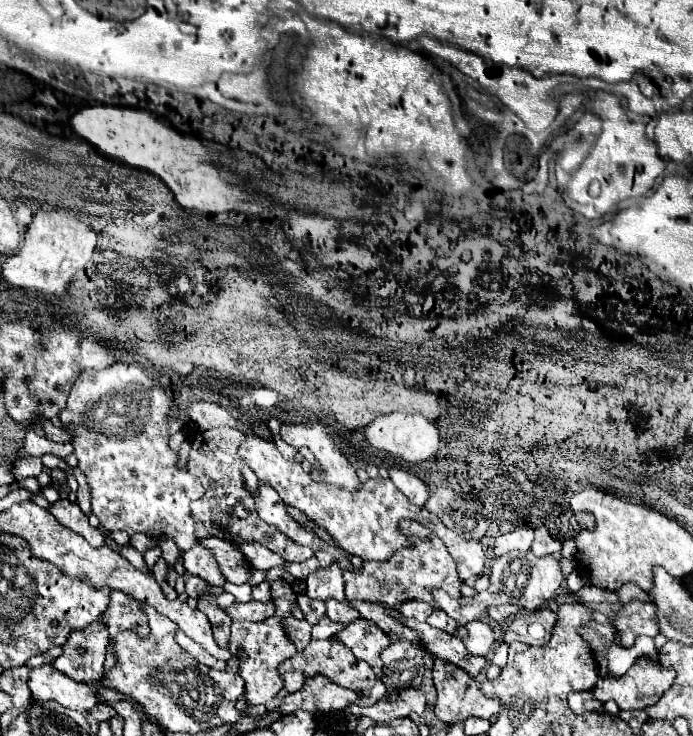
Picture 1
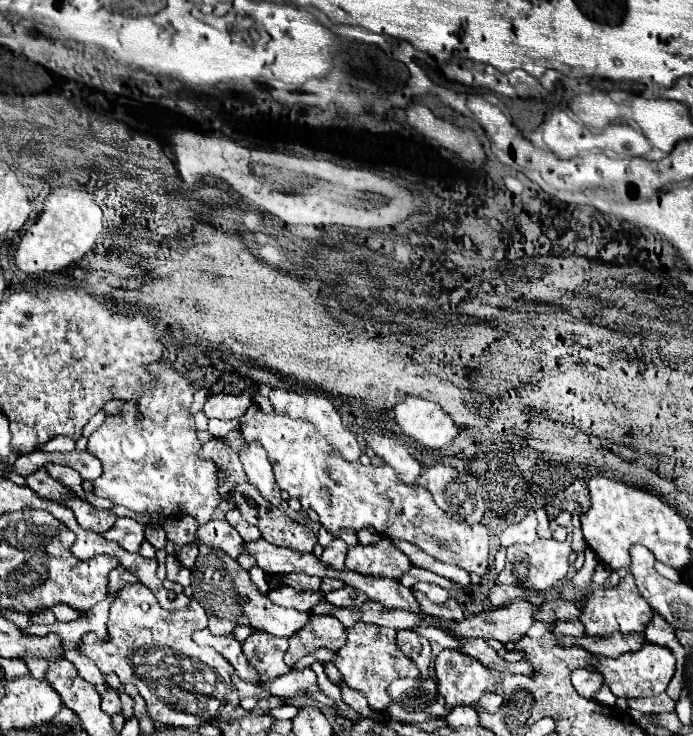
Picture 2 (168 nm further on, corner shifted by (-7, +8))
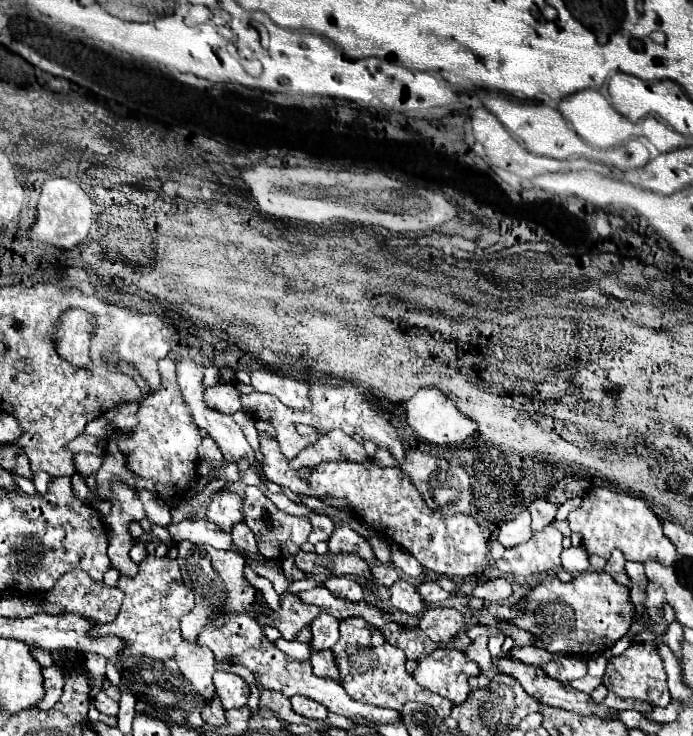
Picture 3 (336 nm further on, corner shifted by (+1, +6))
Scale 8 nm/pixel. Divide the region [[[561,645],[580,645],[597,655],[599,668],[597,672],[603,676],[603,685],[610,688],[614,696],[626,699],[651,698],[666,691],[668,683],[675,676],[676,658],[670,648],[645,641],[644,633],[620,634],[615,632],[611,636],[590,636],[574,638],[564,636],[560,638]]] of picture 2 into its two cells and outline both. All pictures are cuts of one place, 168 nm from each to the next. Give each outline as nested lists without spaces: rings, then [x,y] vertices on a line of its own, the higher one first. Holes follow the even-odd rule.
[[[615,632],[611,636],[590,636],[585,638],[574,638],[564,636],[560,638],[561,645],[580,645],[588,649],[597,657],[618,658],[621,654],[633,652],[640,649],[645,642],[644,633],[620,634]]]
[[[645,641],[639,650],[621,654],[618,658],[599,657],[597,672],[603,676],[603,685],[610,688],[614,696],[626,699],[651,698],[666,691],[675,676],[676,658],[670,648]]]

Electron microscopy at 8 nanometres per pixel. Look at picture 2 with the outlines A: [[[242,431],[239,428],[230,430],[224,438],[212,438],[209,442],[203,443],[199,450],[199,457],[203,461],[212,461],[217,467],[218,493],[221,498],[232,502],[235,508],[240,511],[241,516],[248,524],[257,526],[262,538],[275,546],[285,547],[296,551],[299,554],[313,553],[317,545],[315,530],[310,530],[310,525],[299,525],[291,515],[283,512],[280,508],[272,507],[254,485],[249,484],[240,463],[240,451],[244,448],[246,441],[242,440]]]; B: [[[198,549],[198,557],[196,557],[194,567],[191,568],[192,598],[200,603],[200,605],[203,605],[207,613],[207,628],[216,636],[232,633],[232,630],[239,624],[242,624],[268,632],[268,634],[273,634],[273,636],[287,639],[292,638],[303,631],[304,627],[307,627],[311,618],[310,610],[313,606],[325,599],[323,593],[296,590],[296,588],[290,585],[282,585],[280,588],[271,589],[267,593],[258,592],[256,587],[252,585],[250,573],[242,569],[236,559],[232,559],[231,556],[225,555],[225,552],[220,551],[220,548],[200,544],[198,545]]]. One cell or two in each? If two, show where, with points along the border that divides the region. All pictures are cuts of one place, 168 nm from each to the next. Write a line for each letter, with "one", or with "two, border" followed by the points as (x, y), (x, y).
A: one
B: two, border (264, 594), (278, 606), (309, 611)

